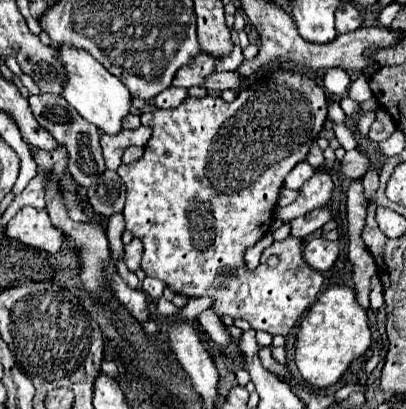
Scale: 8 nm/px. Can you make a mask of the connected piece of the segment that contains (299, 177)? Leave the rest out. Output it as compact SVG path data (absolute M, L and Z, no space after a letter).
M303 161L303 163L299 163L299 165L289 173L289 177L285 179L285 187L287 187L287 189L293 189L293 191L299 191L301 185L303 185L313 173L315 173L315 169L309 167L309 165Z

